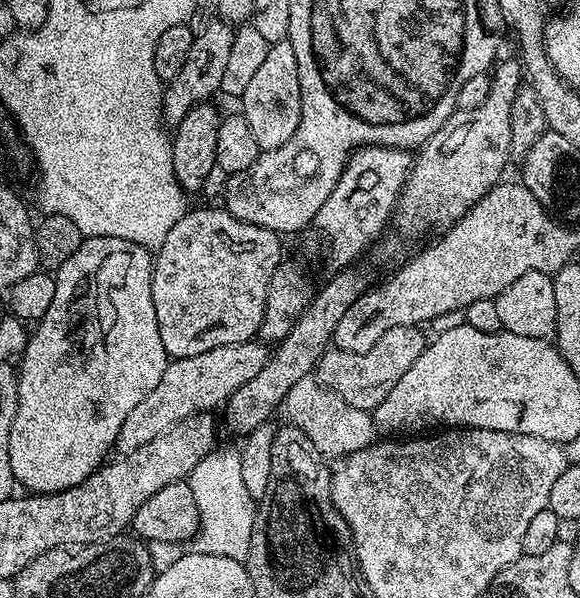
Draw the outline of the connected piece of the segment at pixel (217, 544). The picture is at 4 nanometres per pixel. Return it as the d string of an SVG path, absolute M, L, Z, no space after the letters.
M210 452L208 456L201 458L201 462L197 462L185 483L193 490L193 498L197 498L199 511L199 532L190 541L190 551L246 561L257 504L251 499L249 490L245 488L245 481L241 478L239 452Z

